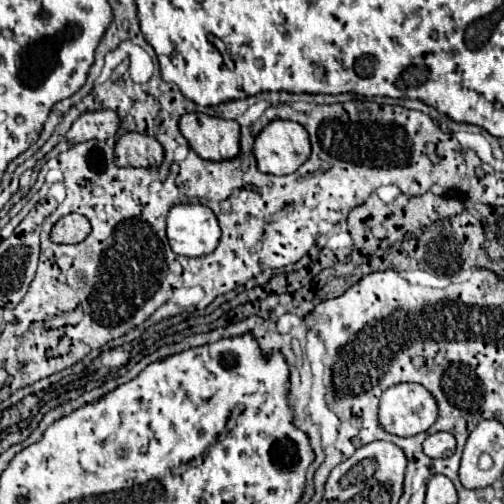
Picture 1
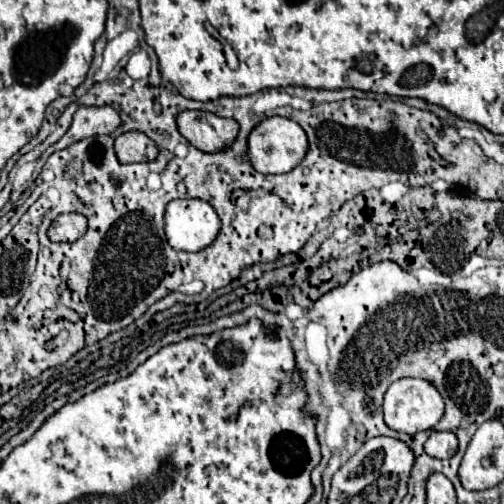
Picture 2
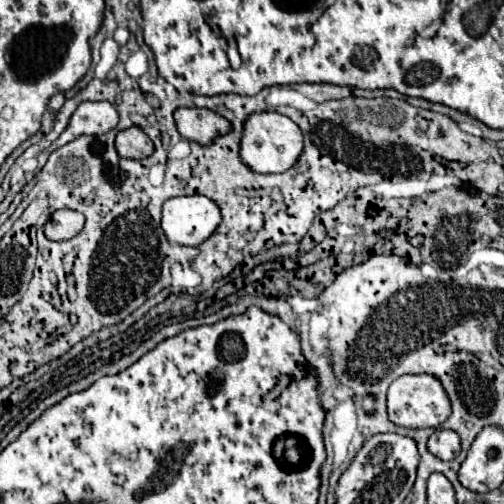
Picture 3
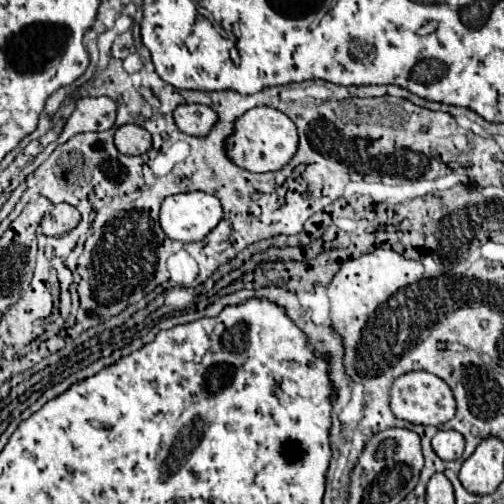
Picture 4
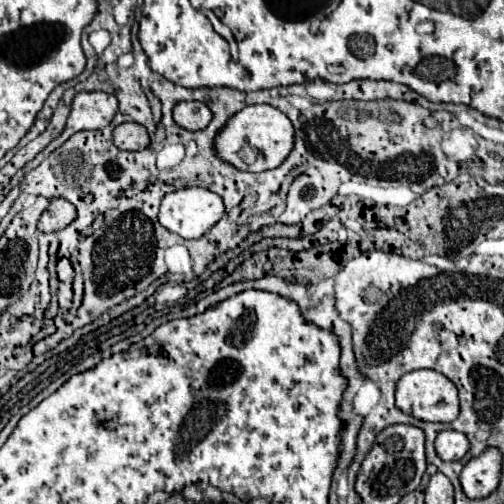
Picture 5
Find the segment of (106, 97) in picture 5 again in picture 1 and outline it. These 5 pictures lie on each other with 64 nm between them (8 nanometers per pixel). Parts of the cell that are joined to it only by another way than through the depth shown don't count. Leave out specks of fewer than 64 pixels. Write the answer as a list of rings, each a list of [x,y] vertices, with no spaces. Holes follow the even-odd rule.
[[[112,110],[100,112],[84,112],[68,130],[66,142],[70,146],[88,142],[88,140],[106,140],[118,132],[118,116]]]

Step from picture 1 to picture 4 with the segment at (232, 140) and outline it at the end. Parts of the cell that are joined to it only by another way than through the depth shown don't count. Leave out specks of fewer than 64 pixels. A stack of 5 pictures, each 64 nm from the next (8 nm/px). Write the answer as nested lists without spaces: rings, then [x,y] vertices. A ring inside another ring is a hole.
[[[182,104],[174,110],[176,126],[188,136],[208,136],[212,126],[218,122],[218,114],[210,106]]]

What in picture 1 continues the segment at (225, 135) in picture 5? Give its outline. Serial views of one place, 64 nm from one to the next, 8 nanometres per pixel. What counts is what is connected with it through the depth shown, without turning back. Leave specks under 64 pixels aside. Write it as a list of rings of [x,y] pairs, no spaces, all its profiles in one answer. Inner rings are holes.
[[[274,120],[254,142],[258,170],[284,176],[296,172],[310,158],[308,132],[290,120]]]

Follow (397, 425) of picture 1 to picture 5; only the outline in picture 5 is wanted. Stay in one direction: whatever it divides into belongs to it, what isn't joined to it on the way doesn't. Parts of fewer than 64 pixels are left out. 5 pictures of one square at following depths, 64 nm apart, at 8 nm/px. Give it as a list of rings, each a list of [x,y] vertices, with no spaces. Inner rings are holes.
[[[414,370],[404,374],[396,382],[396,408],[402,410],[404,414],[424,420],[424,422],[452,422],[456,420],[460,412],[460,402],[458,402],[458,392],[456,386],[440,372],[432,370]]]

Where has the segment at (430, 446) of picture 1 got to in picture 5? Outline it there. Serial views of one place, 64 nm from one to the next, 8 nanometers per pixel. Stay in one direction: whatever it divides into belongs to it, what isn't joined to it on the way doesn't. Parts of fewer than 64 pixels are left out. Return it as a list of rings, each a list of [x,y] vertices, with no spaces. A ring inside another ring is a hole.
[[[444,430],[436,436],[434,448],[442,460],[462,460],[468,452],[468,438],[456,430]]]

